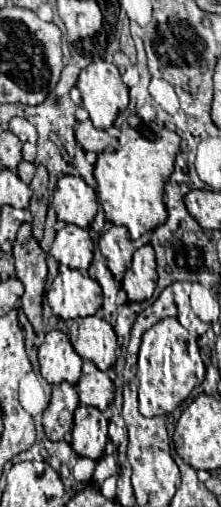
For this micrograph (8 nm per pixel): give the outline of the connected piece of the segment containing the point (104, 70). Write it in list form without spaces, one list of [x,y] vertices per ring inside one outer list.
[[[98,60],[86,66],[76,86],[82,92],[82,106],[88,110],[96,128],[108,128],[128,106],[128,86],[110,62]]]

